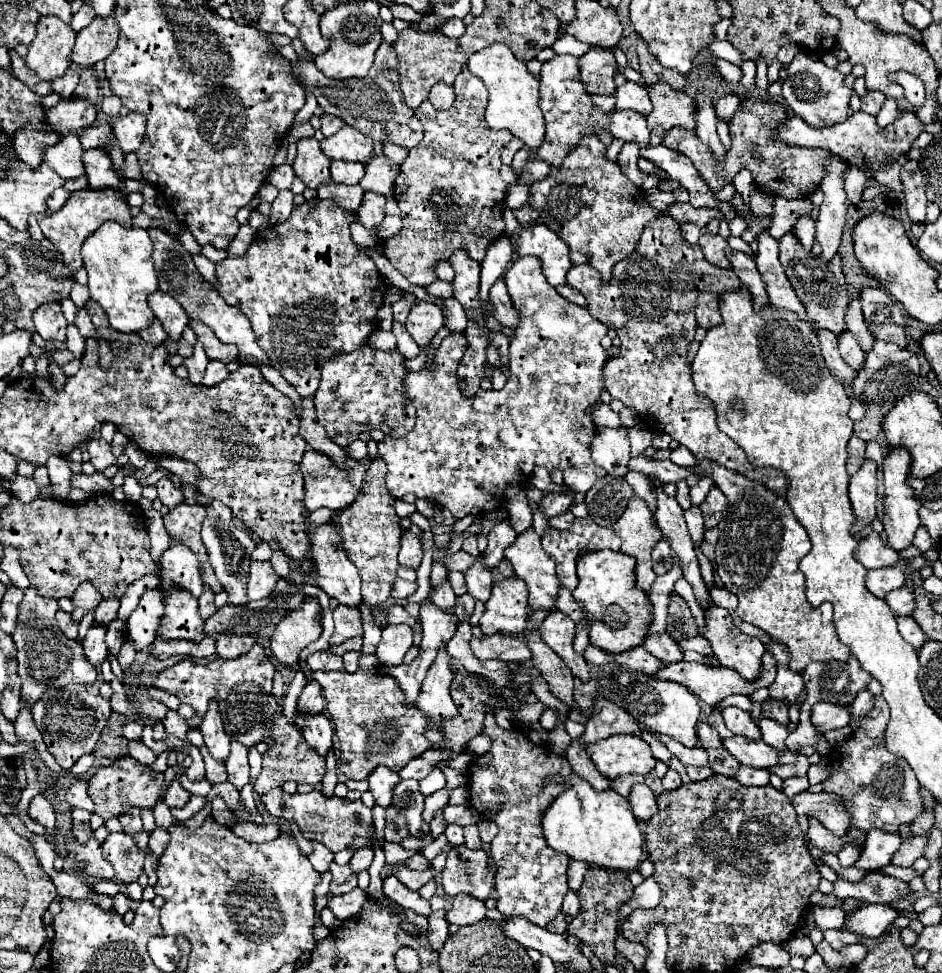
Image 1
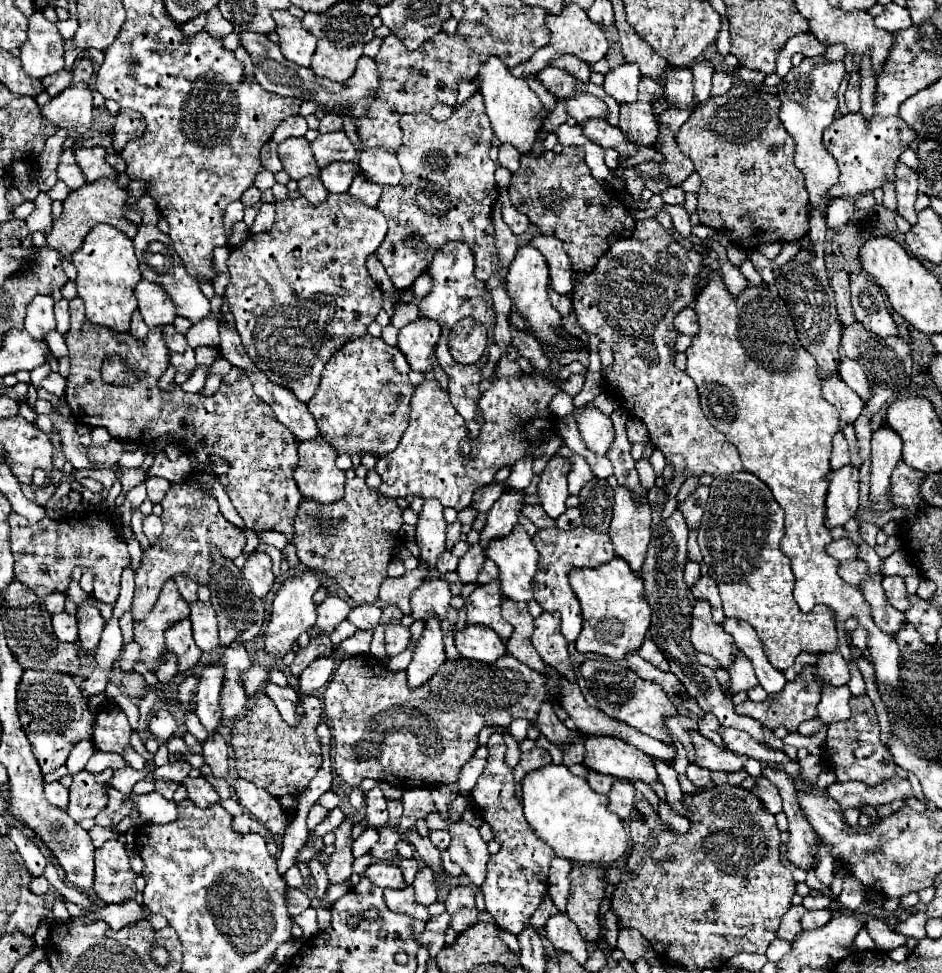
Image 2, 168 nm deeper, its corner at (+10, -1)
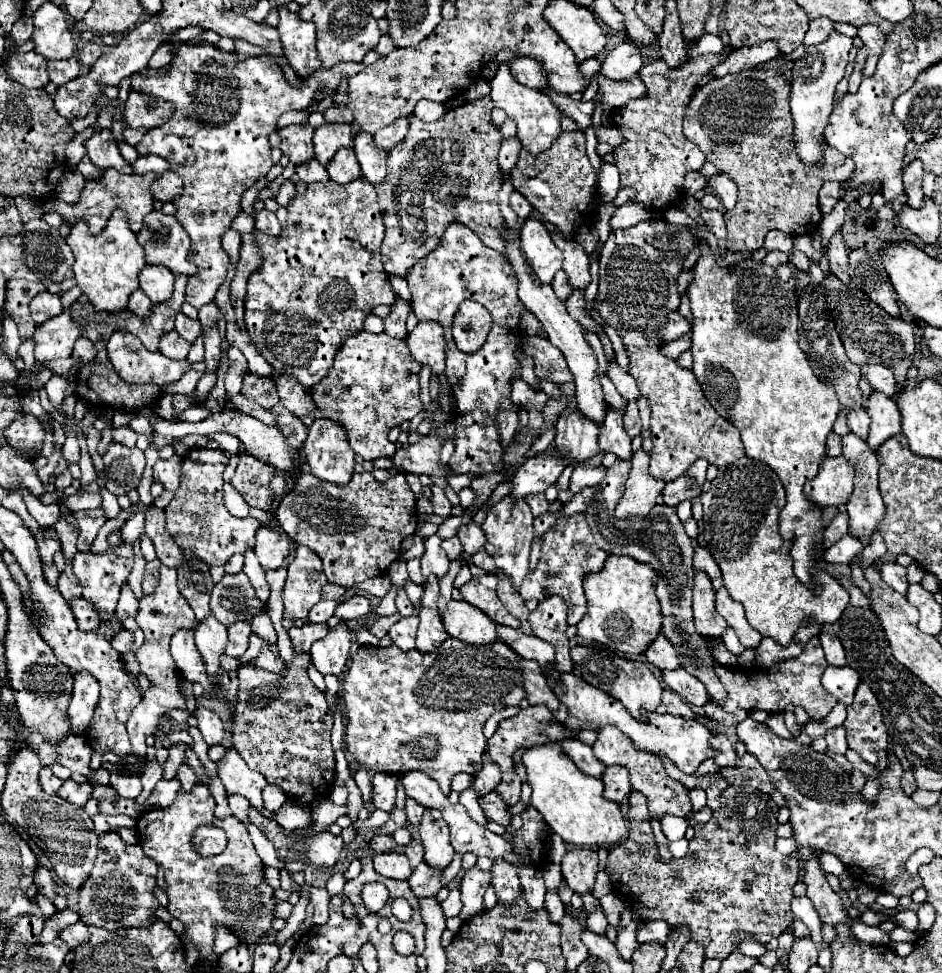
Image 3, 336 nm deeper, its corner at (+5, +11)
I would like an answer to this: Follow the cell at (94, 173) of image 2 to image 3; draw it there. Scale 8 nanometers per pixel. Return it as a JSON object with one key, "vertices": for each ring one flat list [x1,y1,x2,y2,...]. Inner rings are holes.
{"vertices":[[102,130,102,132,94,134,92,138,88,138,84,142,84,146,86,146,88,158,100,170,116,168,122,174,130,174,132,172,132,166,120,156,118,144,116,144,116,140,114,140,114,136,112,136,110,130]]}

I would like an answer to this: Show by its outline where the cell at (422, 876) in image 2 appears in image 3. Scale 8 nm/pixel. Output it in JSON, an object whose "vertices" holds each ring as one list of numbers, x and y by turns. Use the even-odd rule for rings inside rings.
{"vertices":[[426,812,420,824,420,838,424,844,424,862,434,870,444,870,454,858,448,824,444,820,434,820]]}

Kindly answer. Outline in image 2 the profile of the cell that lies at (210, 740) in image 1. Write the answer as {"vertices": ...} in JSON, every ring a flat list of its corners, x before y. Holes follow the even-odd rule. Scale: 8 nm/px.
{"vertices":[[207,662,205,668,199,672,195,714,207,728,209,736,215,734,221,722,221,706,219,706,221,686,223,686,223,666,217,662]]}

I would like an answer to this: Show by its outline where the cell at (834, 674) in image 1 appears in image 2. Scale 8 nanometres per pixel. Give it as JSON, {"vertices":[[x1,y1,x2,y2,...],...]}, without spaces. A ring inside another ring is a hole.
{"vertices":[[823,652,817,662,817,676,823,684,843,686,849,682,849,666,847,660,837,652]]}

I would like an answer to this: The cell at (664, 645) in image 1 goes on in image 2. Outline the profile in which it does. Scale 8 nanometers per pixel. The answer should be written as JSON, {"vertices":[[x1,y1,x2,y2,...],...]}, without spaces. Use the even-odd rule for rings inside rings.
{"vertices":[[647,638,647,640,643,642,643,646,639,648,637,654,639,654,643,660,647,660,649,664,653,664,655,668,659,668,659,670,663,670,663,672,669,672,669,664,667,664,663,652,653,644,653,640]]}

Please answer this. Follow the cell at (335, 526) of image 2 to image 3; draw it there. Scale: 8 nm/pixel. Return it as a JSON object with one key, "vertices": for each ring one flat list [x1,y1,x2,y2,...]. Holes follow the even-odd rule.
{"vertices":[[304,472,276,510,276,518,284,532,296,544,310,548,322,558,328,582,346,588,354,588,368,578,384,574,388,566,400,558,402,540,416,530,414,514,416,496,408,486,406,476,396,474,386,482,378,482,370,472,354,472,352,480,342,488]]}

